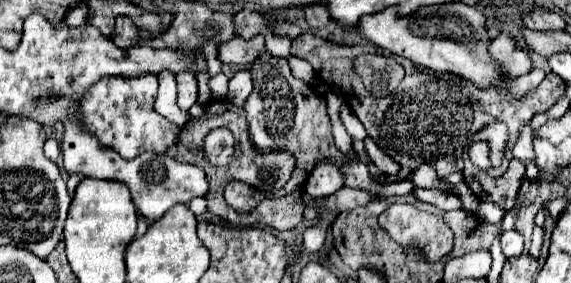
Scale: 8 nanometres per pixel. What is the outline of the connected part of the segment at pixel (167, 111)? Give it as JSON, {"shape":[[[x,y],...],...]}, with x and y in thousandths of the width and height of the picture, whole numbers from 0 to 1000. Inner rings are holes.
{"shape":[[[282,247],[275,261],[278,276],[278,332],[271,353],[271,396],[303,431],[306,445],[324,445],[335,410],[313,410],[313,375],[310,375],[310,290],[303,254]]]}

